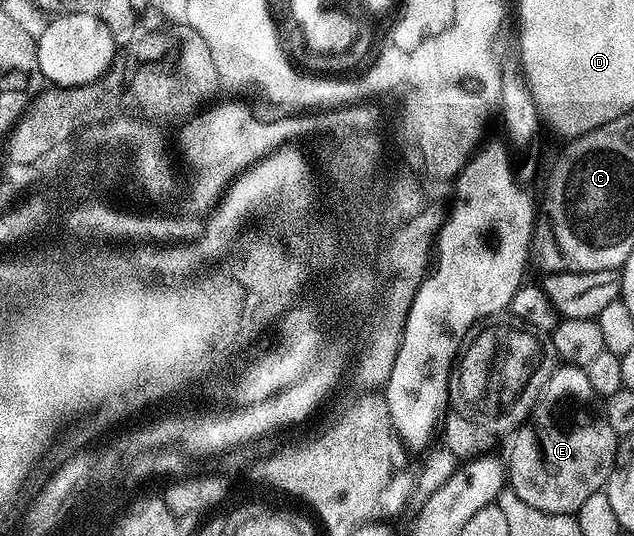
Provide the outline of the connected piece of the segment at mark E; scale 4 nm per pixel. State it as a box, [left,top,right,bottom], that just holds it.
[506,363,618,514]

